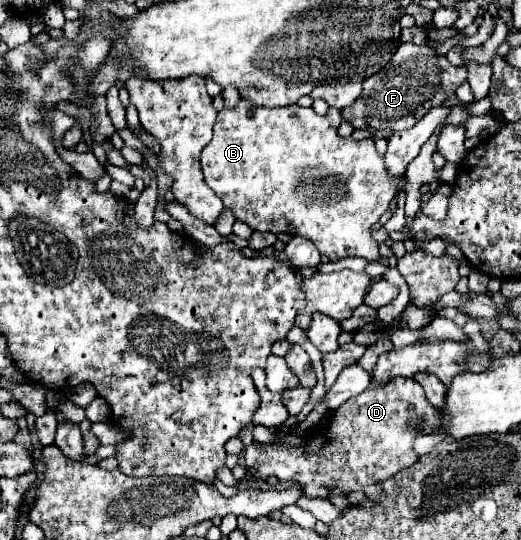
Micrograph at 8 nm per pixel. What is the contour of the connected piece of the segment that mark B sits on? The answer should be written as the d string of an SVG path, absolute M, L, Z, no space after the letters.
M244 100L236 108L222 108L214 124L214 136L200 156L204 182L222 198L224 206L230 208L238 220L244 220L254 230L306 236L330 260L362 256L374 262L380 254L378 242L370 236L370 226L388 210L400 186L400 178L388 174L384 156L378 154L372 138L358 142L352 138L342 140L336 132L340 122L342 116L338 108L330 108L326 116L318 116L312 108L302 106L250 108Z

